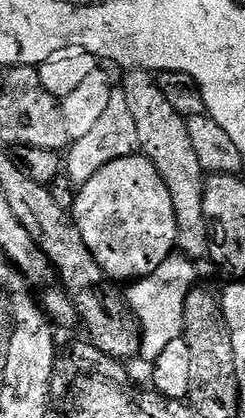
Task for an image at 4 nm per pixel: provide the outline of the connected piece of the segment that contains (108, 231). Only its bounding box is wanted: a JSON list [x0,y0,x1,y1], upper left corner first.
[71,154,177,282]

